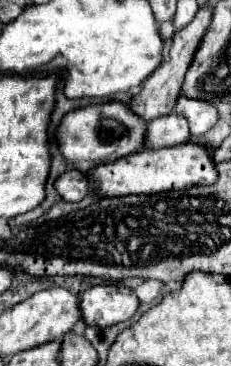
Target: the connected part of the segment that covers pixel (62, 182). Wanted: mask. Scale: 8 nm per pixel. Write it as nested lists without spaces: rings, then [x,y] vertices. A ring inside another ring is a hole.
[[[68,169],[60,177],[56,177],[54,189],[62,197],[62,201],[76,203],[76,201],[84,199],[90,193],[90,183],[88,183],[84,173],[80,173],[76,169]]]

